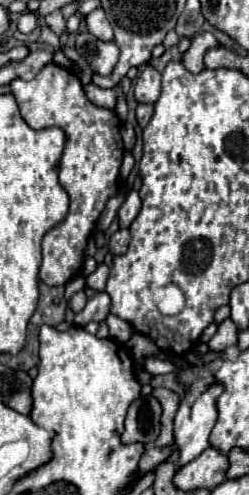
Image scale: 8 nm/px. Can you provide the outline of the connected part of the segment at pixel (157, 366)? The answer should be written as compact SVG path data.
M146 358L144 368L152 375L162 375L175 372L175 365L169 360L161 360L158 358Z

